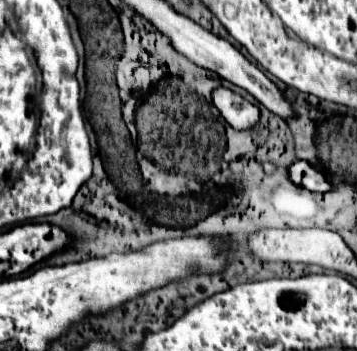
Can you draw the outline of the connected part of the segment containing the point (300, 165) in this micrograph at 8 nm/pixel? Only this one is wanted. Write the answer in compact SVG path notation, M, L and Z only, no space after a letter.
M297 161L295 165L291 165L289 177L295 185L307 187L309 191L321 191L321 193L333 191L333 183L329 181L329 177L323 171L309 165L307 161Z

